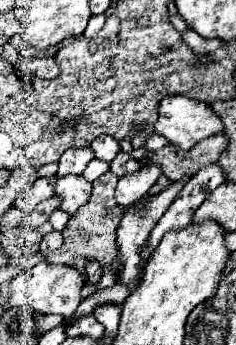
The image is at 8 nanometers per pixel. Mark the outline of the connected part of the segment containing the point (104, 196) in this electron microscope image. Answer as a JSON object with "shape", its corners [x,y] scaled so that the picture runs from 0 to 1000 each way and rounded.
{"shape":[[[453,496],[436,501],[419,519],[403,519],[394,530],[394,554],[386,554],[386,571],[369,583],[369,594],[352,594],[318,623],[292,629],[284,641],[284,658],[267,664],[267,710],[250,716],[250,728],[225,728],[191,745],[191,762],[208,768],[233,768],[233,762],[258,762],[258,768],[292,768],[292,774],[318,774],[352,809],[369,814],[369,762],[377,757],[411,757],[428,768],[428,780],[445,780],[453,768],[470,768],[487,803],[504,803],[504,722],[496,722],[496,658],[521,635],[521,623],[555,606],[555,600],[589,600],[623,565],[606,565],[589,583],[572,583],[564,594],[504,594],[487,588],[487,536],[496,536],[496,507]]]}

